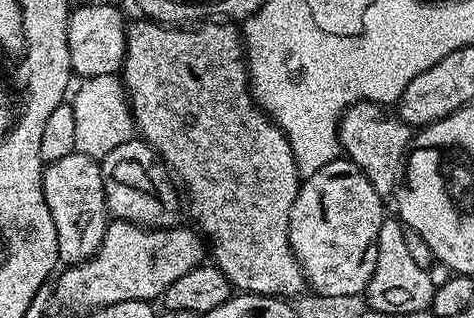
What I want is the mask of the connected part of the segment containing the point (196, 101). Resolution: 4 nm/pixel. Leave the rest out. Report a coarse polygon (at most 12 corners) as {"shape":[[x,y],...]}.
{"shape":[[140,19],[133,124],[234,290],[293,299],[302,178],[240,28]]}

